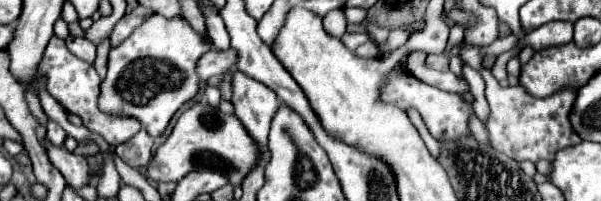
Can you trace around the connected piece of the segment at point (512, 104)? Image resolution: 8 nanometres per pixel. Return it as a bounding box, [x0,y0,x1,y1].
[459,43,583,163]

